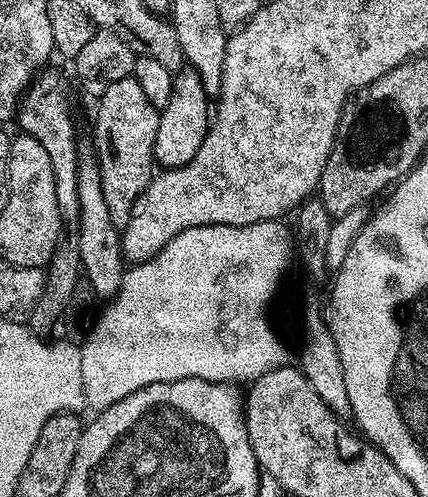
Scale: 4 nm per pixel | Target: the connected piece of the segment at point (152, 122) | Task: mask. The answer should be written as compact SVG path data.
M131 77L110 85L106 93L98 96L97 103L100 104L96 107L94 158L100 164L102 197L106 201L106 209L110 209L110 217L117 229L122 229L130 221L138 197L148 188L148 182L154 174L154 141L160 112L150 105L138 81Z

